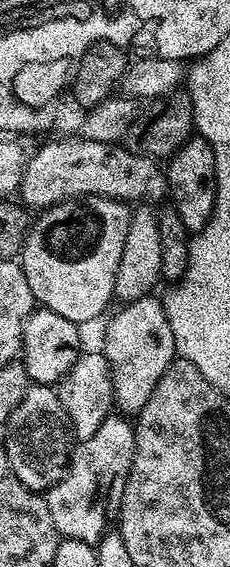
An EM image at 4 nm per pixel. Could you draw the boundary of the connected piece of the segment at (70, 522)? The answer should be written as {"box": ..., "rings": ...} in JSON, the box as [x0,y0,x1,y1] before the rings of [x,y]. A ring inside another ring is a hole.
{"box":[45,415,135,546],"rings":[[[123,415],[107,417],[92,437],[72,448],[71,460],[63,470],[63,478],[45,493],[49,515],[60,538],[77,539],[81,543],[98,546],[109,529],[107,508],[123,499],[125,483],[133,467],[134,450],[135,426]]]}

